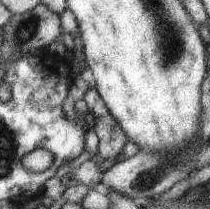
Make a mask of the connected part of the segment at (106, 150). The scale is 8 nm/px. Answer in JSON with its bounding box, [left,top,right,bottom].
[84,88,129,159]

